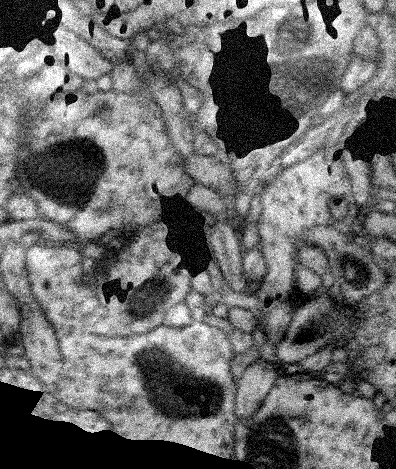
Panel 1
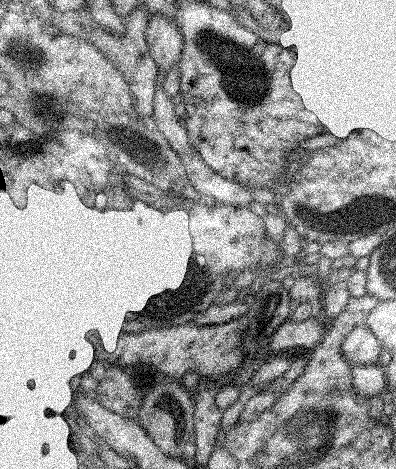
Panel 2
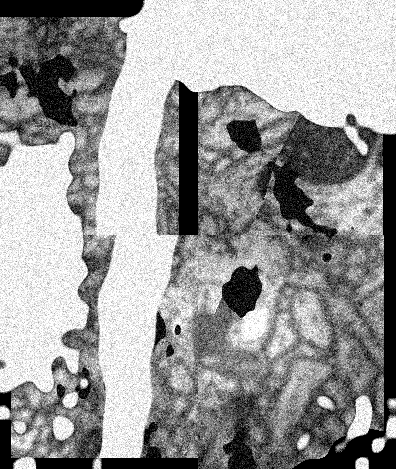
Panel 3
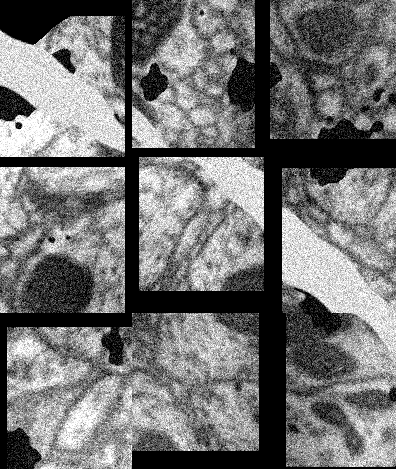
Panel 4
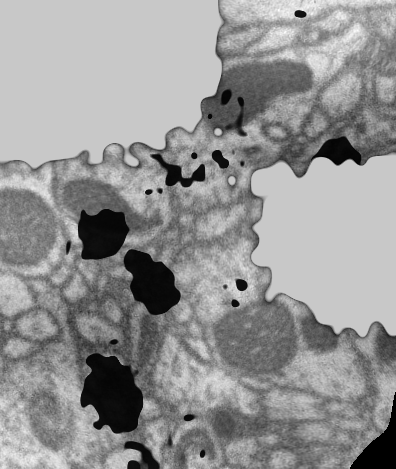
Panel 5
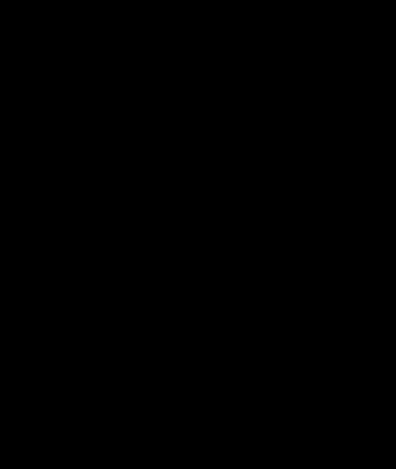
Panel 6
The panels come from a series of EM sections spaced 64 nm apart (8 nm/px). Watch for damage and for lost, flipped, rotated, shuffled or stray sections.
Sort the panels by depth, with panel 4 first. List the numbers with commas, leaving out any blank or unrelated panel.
4, 1, 3, 5, 2

